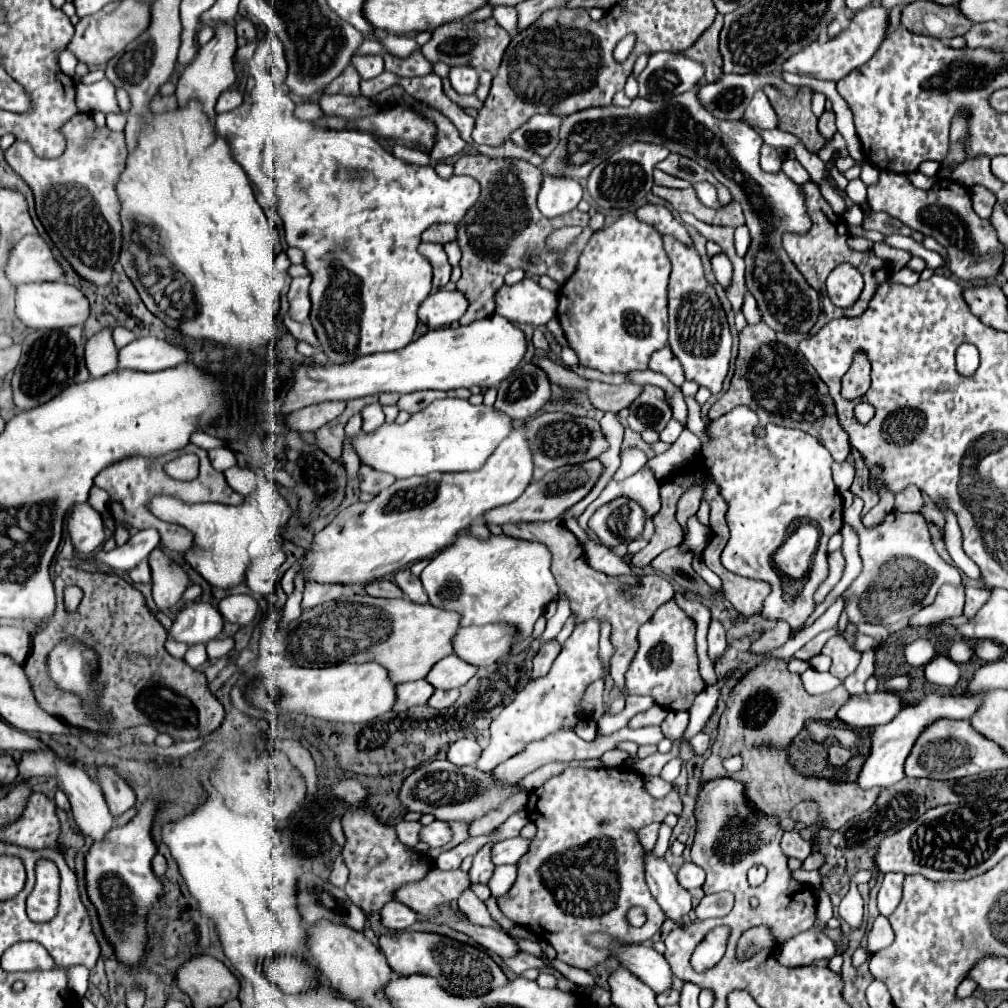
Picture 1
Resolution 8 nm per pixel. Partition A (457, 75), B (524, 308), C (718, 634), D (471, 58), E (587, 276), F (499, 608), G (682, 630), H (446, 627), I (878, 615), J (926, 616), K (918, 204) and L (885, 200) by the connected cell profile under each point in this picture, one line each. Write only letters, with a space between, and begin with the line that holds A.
A
B
C
D
E
F
G
H
I
J
K L

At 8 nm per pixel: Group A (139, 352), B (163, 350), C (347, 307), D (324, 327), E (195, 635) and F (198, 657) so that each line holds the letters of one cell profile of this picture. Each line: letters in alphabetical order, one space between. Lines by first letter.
A B
C D
E
F

